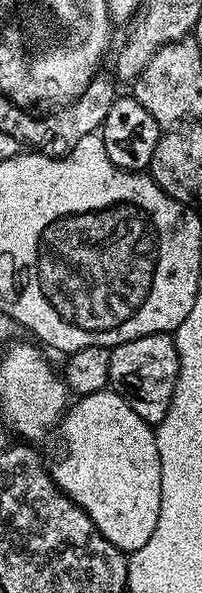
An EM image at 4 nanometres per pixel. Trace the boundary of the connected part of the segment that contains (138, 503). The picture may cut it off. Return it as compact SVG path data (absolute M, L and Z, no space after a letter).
M106 390L74 399L59 425L60 432L61 453L51 464L54 482L92 518L107 542L126 554L139 550L139 546L147 546L147 538L155 534L155 522L159 522L161 501L161 467L154 425L139 418L120 394Z

